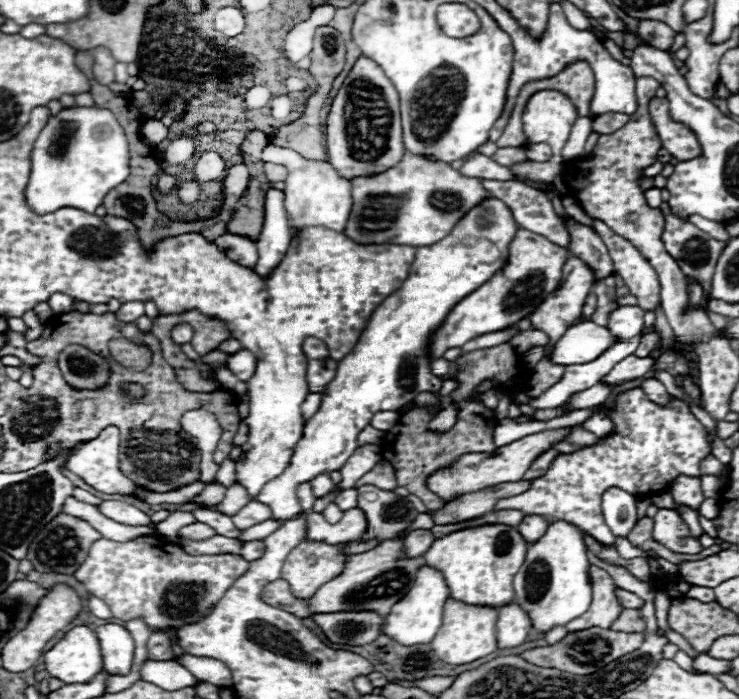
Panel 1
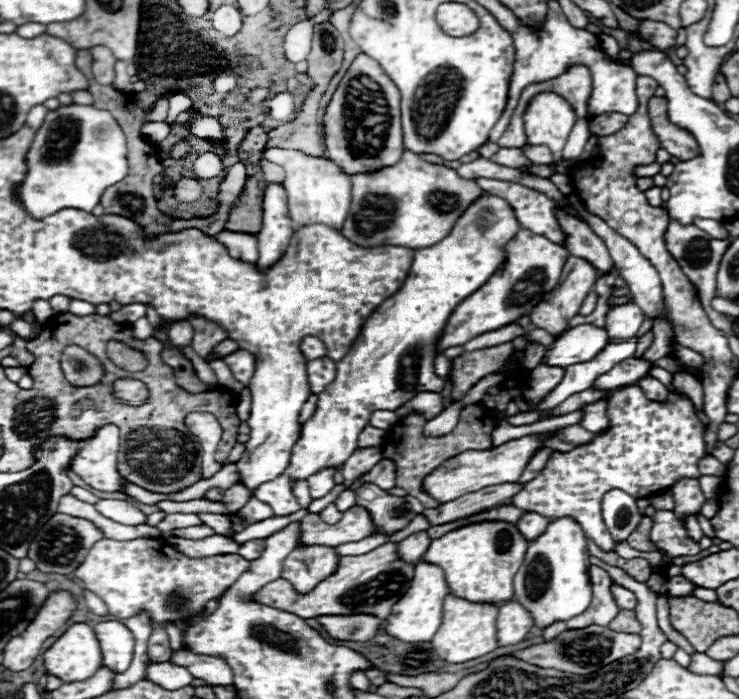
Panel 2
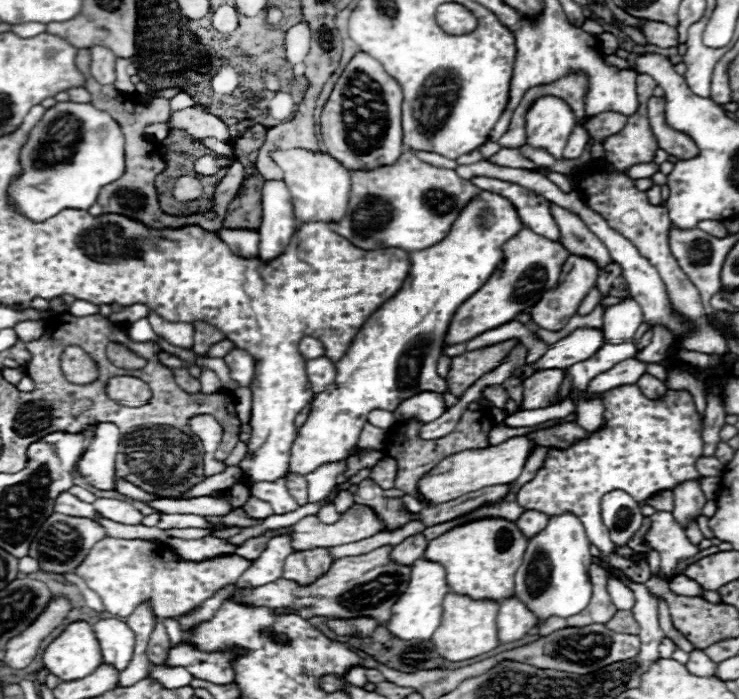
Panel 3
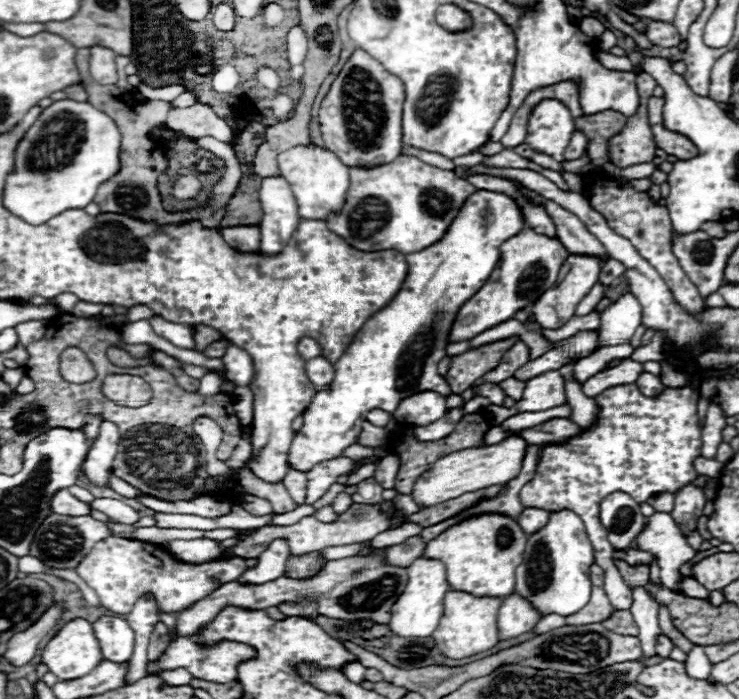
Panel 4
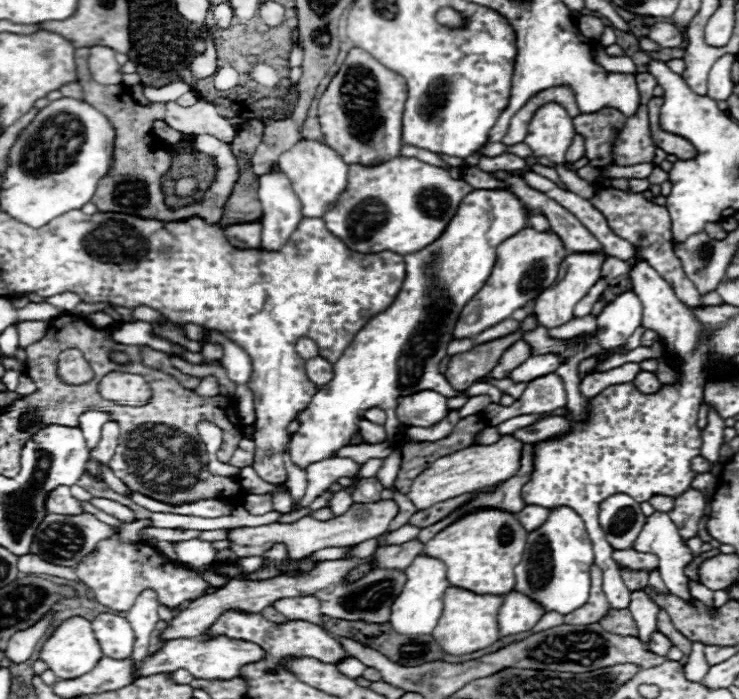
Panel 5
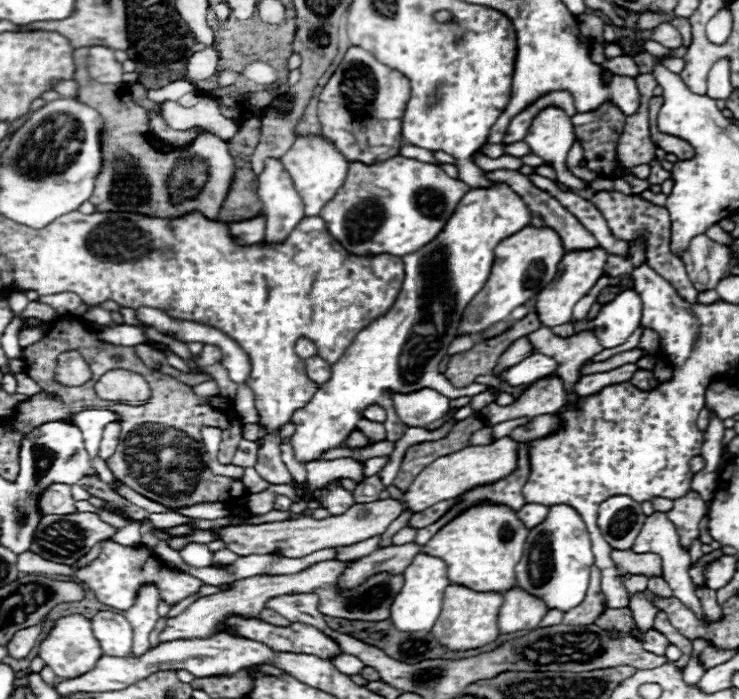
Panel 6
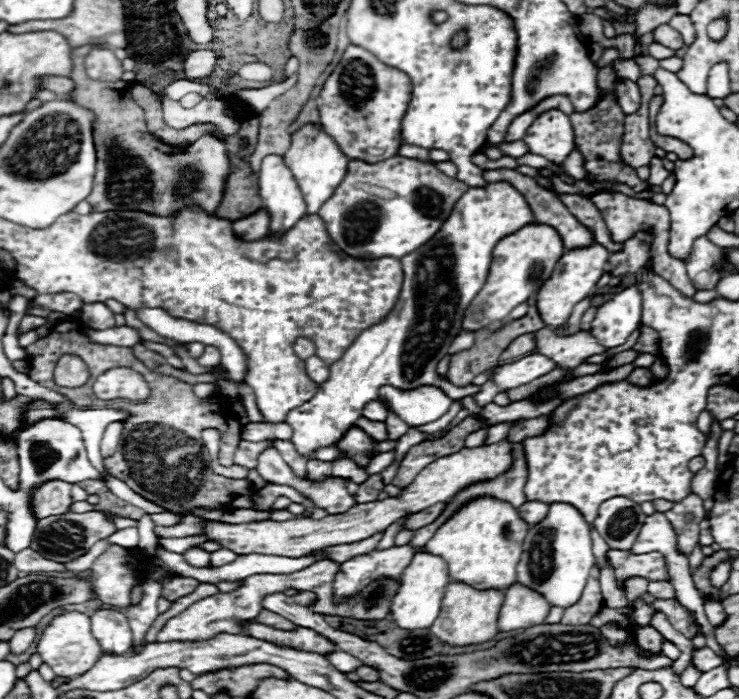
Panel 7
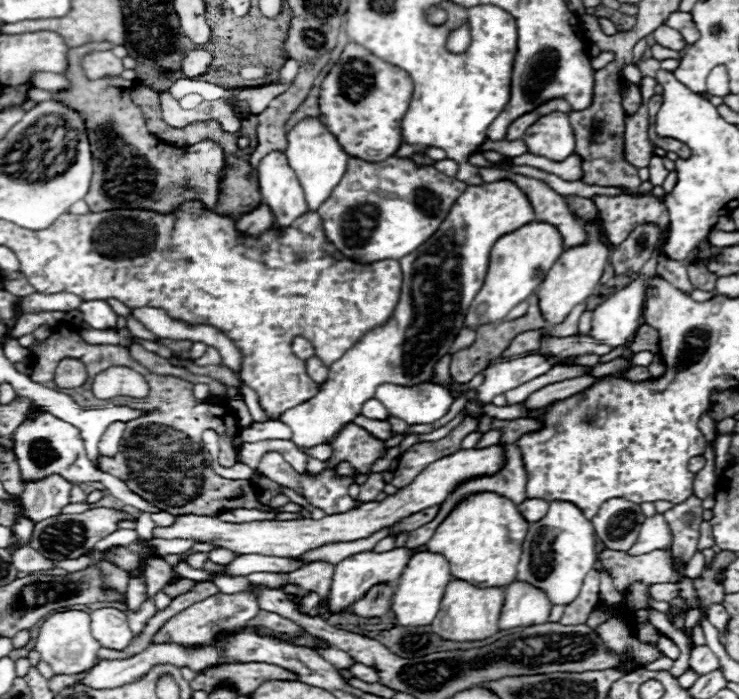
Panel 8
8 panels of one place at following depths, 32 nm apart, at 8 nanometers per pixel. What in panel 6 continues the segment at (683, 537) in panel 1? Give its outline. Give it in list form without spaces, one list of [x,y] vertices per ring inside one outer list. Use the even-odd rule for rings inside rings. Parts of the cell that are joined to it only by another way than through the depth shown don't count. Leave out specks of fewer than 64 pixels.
[[[654,512],[652,516],[646,518],[646,524],[644,528],[640,530],[640,536],[636,538],[636,544],[632,546],[634,552],[654,552],[654,554],[660,554],[662,558],[662,576],[666,580],[666,584],[672,588],[672,590],[680,590],[678,598],[686,604],[686,606],[692,606],[694,610],[700,608],[700,600],[696,598],[694,594],[694,584],[688,576],[688,566],[690,566],[690,554],[688,550],[682,548],[680,544],[680,536],[676,532],[676,526],[668,520],[668,516],[664,512]]]

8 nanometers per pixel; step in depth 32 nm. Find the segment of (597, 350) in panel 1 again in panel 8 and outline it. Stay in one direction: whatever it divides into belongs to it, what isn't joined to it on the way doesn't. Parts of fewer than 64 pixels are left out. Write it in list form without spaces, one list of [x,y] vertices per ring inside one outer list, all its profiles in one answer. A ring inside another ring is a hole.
[[[530,354],[516,360],[496,360],[484,370],[484,384],[478,386],[478,400],[490,404],[494,396],[504,394],[520,384],[526,384],[542,374],[546,374],[552,364],[542,354]]]

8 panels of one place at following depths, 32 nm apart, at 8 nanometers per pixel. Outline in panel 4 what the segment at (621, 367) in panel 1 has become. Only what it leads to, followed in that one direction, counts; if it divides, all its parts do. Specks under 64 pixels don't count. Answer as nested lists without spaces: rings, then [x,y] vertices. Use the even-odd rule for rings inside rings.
[[[624,360],[614,368],[608,368],[596,376],[592,376],[584,386],[582,392],[590,398],[598,396],[600,392],[612,388],[612,386],[620,386],[620,384],[634,384],[636,376],[640,376],[640,372],[644,372],[640,362],[634,360]]]

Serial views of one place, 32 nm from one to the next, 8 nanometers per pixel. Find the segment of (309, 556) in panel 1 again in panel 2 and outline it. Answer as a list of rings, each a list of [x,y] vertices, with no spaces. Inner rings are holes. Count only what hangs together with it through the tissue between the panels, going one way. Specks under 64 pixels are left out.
[[[318,544],[308,548],[296,546],[284,560],[282,578],[288,580],[296,592],[308,594],[316,584],[320,584],[320,580],[326,580],[336,572],[338,562],[340,556],[334,548],[324,548]]]

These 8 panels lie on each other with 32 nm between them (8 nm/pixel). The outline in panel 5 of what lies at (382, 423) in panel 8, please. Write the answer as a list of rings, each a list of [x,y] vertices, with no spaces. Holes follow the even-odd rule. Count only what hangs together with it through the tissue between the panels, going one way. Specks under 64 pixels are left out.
[[[362,420],[360,422],[360,436],[366,444],[378,444],[378,442],[386,442],[386,432],[384,432],[384,426],[378,426],[378,424],[372,424],[368,420]]]

